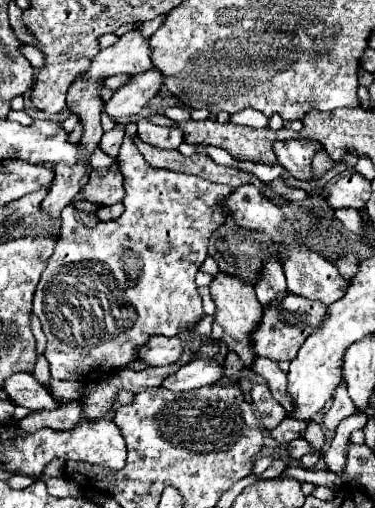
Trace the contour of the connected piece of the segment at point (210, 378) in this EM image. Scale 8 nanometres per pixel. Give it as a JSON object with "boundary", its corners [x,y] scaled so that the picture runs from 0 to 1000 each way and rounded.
{"boundary":[[[517,707],[491,722],[480,722],[469,734],[448,738],[432,750],[432,762],[485,774],[544,758],[571,758],[592,742],[597,742],[597,715],[555,715],[539,707]]]}

